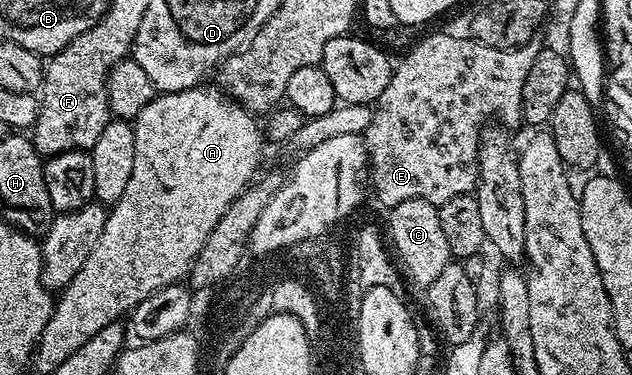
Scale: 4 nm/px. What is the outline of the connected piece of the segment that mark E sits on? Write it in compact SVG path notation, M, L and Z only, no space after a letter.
M432 33L429 37L422 38L401 61L395 62L390 83L386 83L386 91L382 91L382 95L374 103L370 127L366 127L362 136L370 162L370 189L371 192L372 189L376 192L376 197L385 205L385 210L390 211L394 207L398 207L398 203L406 203L406 199L426 199L426 203L439 207L458 195L471 194L476 188L476 180L480 174L478 154L481 129L485 128L493 119L504 127L521 124L524 115L522 111L522 89L526 87L526 77L530 75L530 67L534 63L537 50L531 44L523 45L521 49L486 47L467 36L464 37L458 38L456 45L452 45L452 37L448 33Z

